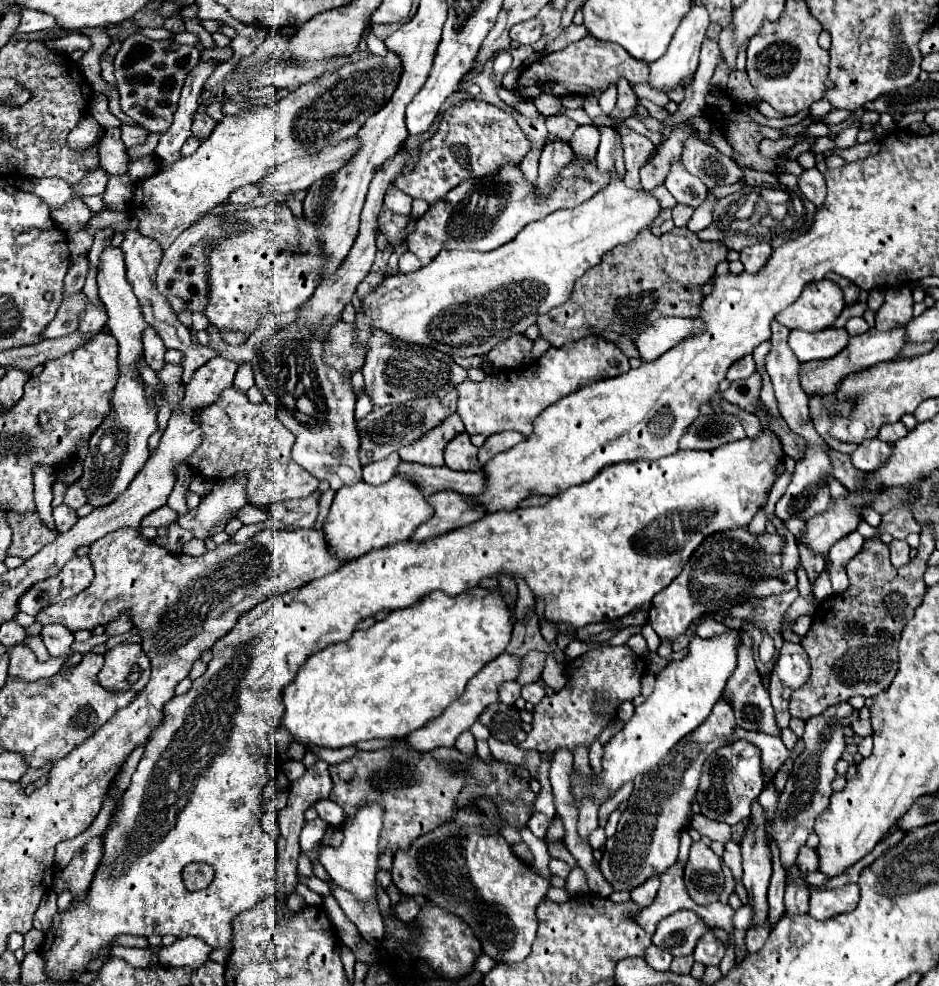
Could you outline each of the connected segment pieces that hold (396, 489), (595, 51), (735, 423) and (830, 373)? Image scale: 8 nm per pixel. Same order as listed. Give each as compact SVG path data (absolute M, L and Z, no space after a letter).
M394 476L386 484L370 486L358 482L354 486L344 486L336 492L328 518L324 520L322 532L328 542L330 552L342 560L350 562L364 556L370 550L388 548L402 540L408 540L412 532L430 520L432 506L428 506L416 484L410 484L404 476Z
M586 36L568 48L548 54L540 60L536 60L532 66L524 68L514 84L514 94L524 98L524 100L534 100L540 94L552 94L558 98L564 96L586 96L586 90L600 90L604 92L610 84L616 84L620 78L626 78L630 86L636 84L648 84L650 68L644 62L638 62L636 58L628 56L624 48L612 44L612 42L602 42L594 36Z
M720 412L712 416L698 416L680 438L678 450L714 450L742 438L746 438L746 432L734 414Z
M900 326L896 330L888 330L888 332L872 328L866 334L852 336L848 346L840 354L836 354L834 358L804 362L800 366L800 384L802 384L802 388L804 388L804 392L808 396L812 396L812 394L832 394L832 392L836 392L840 380L844 380L844 378L848 378L848 376L852 376L856 372L864 372L864 370L872 368L874 364L896 360L896 356L904 348L904 342L906 342L904 326Z

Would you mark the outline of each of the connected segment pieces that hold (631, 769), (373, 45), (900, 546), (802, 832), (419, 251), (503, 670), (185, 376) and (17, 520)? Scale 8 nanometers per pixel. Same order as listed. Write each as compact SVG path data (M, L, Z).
M726 632L712 638L692 636L688 644L686 658L678 662L670 662L658 676L654 692L648 700L636 708L634 716L626 722L626 726L604 746L604 772L602 780L592 776L590 786L580 784L578 776L572 772L572 788L576 800L590 790L600 802L608 798L608 792L616 792L624 782L634 780L636 774L652 770L668 750L686 734L696 730L712 712L712 706L720 700L724 684L736 670L736 632Z
M368 22L366 28L364 28L364 40L366 40L368 50L370 50L372 54L380 54L380 56L386 54L388 48L386 48L386 44L384 44L382 40L378 40L378 38L374 36L374 32L372 32L372 22Z
M892 540L890 542L890 560L892 560L892 566L904 566L904 564L908 564L910 562L910 556L908 556L908 552L910 552L910 546L906 544L906 540Z
M836 704L828 710L824 710L818 718L814 716L806 722L806 732L802 736L802 740L806 742L806 750L794 762L794 768L786 782L786 788L780 794L778 808L776 808L776 814L772 820L772 830L770 830L772 840L776 842L776 846L780 850L780 862L786 870L794 866L800 846L806 844L806 838L810 836L810 832L814 828L816 816L828 808L828 798L832 794L830 784L836 778L834 766L842 758L842 752L844 752L844 724L842 724L842 720L852 710L854 708L848 704Z
M584 156L572 158L560 174L562 182L556 184L554 192L542 196L540 192L530 192L530 182L524 178L518 164L504 164L496 174L484 178L470 178L452 188L442 200L434 202L428 212L418 218L416 232L408 236L408 250L422 262L422 266L430 264L442 248L458 248L458 250L478 250L488 252L514 240L516 234L530 222L548 216L560 208L574 208L592 198L596 192L608 186L610 174L602 174L594 160L584 160Z
M502 652L500 658L496 658L490 664L486 664L468 682L468 690L458 700L454 700L438 718L434 718L432 722L428 722L426 726L422 726L420 730L408 734L404 738L408 742L408 746L416 748L416 750L422 750L422 752L432 750L432 748L440 748L440 746L454 746L454 742L456 742L456 738L458 738L460 732L468 730L490 704L498 704L500 702L500 698L498 698L500 684L508 682L508 680L516 680L516 676L520 672L520 666L522 666L522 656L516 656L516 654L510 654L510 652Z
M128 230L126 232L126 238L122 242L122 252L124 252L124 258L126 258L126 270L128 270L128 282L130 286L134 288L134 294L140 302L140 308L142 308L142 314L144 314L144 320L158 332L158 336L162 338L164 346L166 348L174 348L174 350L180 350L182 352L182 384L188 384L192 380L192 374L204 366L208 360L212 360L216 356L216 352L212 348L206 348L202 346L200 342L192 342L190 338L190 328L186 328L178 318L176 318L176 312L170 308L168 300L156 290L156 268L160 264L160 256L162 256L162 248L158 244L158 240L154 238L148 238L148 236L142 236L140 232L136 230Z
M8 512L8 522L12 524L14 532L10 556L20 556L28 560L56 538L56 532L48 530L36 512L28 516L18 516L16 512Z

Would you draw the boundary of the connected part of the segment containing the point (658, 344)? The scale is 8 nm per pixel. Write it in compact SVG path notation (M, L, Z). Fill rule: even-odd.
M664 318L664 320L656 320L652 328L646 328L644 334L636 338L634 344L640 350L642 360L654 362L664 352L674 348L678 342L690 336L698 336L704 330L706 330L704 322L696 318Z

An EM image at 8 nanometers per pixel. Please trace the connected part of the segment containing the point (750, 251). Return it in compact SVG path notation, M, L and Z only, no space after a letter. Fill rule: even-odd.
M760 242L760 244L754 244L754 246L744 248L744 250L740 252L740 262L744 264L744 270L746 270L746 272L756 274L756 272L760 272L760 270L764 268L764 264L766 264L768 258L770 258L770 254L772 254L770 244Z

